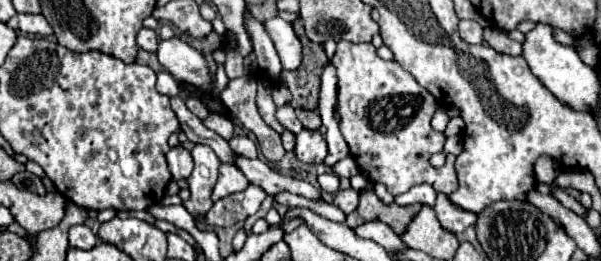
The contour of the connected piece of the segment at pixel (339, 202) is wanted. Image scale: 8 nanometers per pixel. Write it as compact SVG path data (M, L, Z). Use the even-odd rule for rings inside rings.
M349 188L349 190L337 190L333 204L337 208L341 208L345 214L349 214L349 212L353 212L357 208L357 200L359 200L359 192Z

